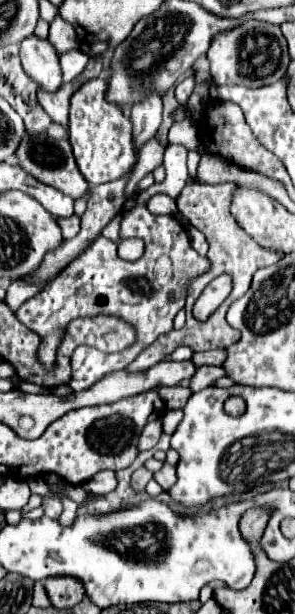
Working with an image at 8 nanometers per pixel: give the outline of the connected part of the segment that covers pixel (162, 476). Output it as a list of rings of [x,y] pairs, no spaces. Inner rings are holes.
[[[165,464],[159,472],[153,474],[153,478],[155,478],[157,484],[163,488],[163,492],[167,492],[167,490],[175,484],[175,468],[169,466],[169,464]]]

